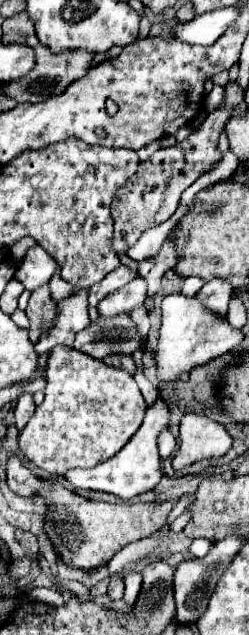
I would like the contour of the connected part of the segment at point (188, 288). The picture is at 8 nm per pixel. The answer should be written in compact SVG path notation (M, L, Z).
M196 276L186 277L181 288L181 293L187 297L192 297L203 287L204 282Z

